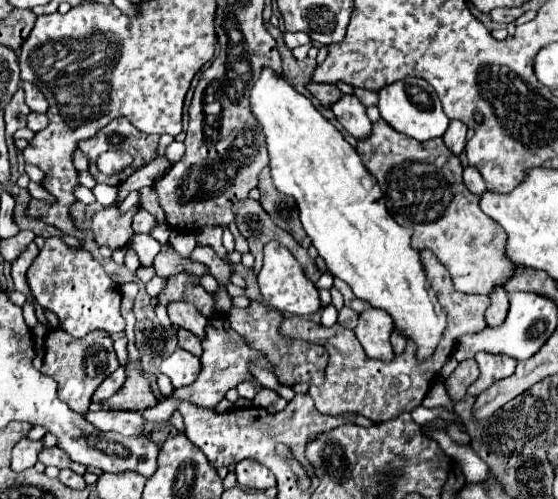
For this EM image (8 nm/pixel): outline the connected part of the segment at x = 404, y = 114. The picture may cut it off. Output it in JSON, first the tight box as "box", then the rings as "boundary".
{"box":[379,79,449,141],"boundary":[[[403,79],[395,85],[387,85],[387,89],[379,91],[379,111],[381,117],[399,133],[413,137],[417,141],[429,141],[443,137],[449,127],[449,117],[443,113],[441,101],[435,89],[423,79]]]}

